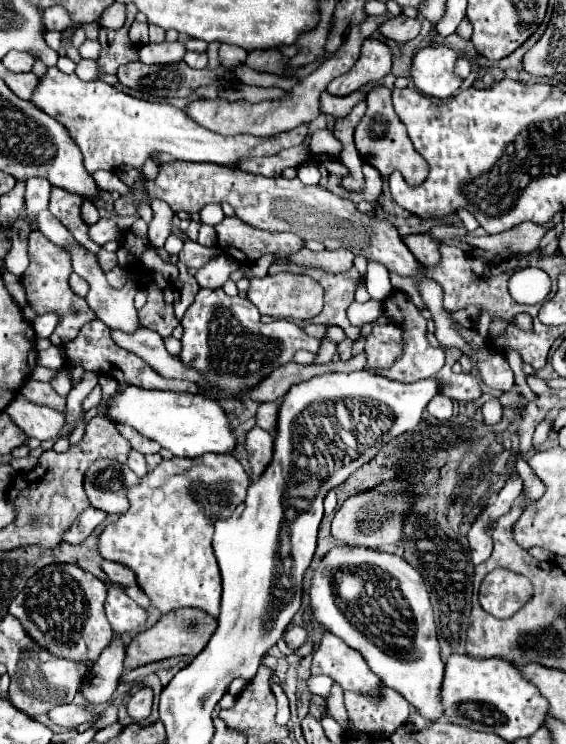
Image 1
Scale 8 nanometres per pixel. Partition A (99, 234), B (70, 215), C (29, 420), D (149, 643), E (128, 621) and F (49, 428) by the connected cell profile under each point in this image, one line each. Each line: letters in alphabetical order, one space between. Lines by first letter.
A
B
C F
D
E

